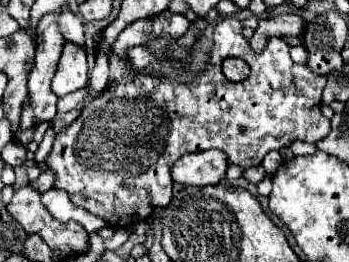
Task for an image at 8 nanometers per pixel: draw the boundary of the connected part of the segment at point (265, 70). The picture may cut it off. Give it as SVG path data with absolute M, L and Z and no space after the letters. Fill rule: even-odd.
M224 18L222 22L218 22L216 30L214 30L214 50L212 50L212 56L210 56L210 66L206 68L206 72L202 76L198 76L198 84L180 84L176 80L154 80L154 78L144 78L144 76L132 76L130 74L130 62L120 62L116 54L110 52L110 80L112 82L118 82L118 84L110 84L108 90L104 90L96 100L88 100L80 112L80 116L70 124L66 126L64 130L58 132L56 140L54 140L54 146L46 158L46 164L48 164L48 170L54 174L54 188L58 190L66 190L70 200L92 212L94 216L102 218L108 222L108 226L112 228L132 228L136 226L138 222L144 222L150 218L154 206L166 206L170 202L170 194L172 194L172 166L176 164L176 160L180 160L184 154L188 152L202 152L202 150L210 150L210 148L218 148L218 150L224 150L230 164L240 164L242 168L250 168L250 166L258 166L262 160L260 160L260 146L262 146L262 158L270 152L270 150L280 150L280 146L290 146L292 140L304 140L304 142L318 142L322 138L326 138L326 134L330 132L330 120L322 116L320 112L320 98L322 98L322 90L326 86L326 78L322 76L314 76L314 72L310 72L310 68L306 66L300 66L296 62L292 62L290 58L290 46L282 40L282 38L270 38L266 40L266 46L262 52L254 52L254 48L250 46L250 42L244 38L242 34L242 24L236 20L236 18ZM224 58L240 58L244 60L248 66L250 66L250 76L244 80L244 82L232 82L228 80L224 74L222 74L222 60Z

